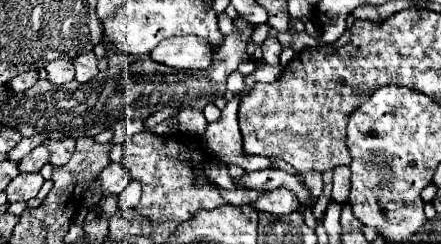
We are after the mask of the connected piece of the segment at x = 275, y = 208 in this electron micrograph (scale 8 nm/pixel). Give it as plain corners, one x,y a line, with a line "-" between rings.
276,188
272,192
260,194
260,198
252,204
258,212
270,212
270,214
292,214
300,208
298,202
294,202
296,194
292,194
286,188

